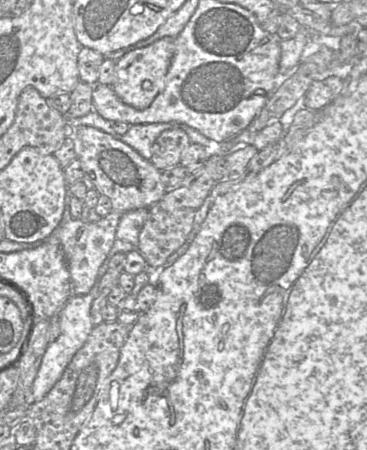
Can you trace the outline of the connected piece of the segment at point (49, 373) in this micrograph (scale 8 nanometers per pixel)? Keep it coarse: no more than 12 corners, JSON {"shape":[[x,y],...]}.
{"shape":[[98,284],[72,295],[51,321],[30,389],[42,399],[94,327]]}

